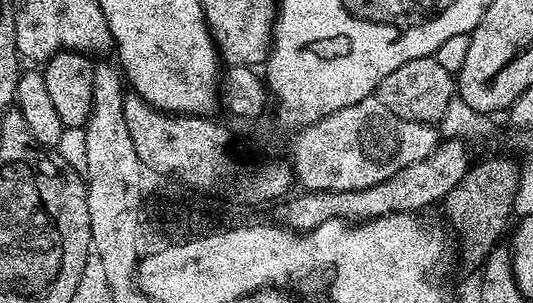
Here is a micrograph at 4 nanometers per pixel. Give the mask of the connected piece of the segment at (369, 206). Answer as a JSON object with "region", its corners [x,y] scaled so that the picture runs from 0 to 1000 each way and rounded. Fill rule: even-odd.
{"region":[[[863,455],[822,465],[820,485],[794,528],[741,568],[741,581],[734,581],[696,620],[660,627],[659,634],[583,627],[563,634],[565,640],[552,637],[533,670],[537,680],[527,693],[525,743],[544,759],[570,766],[598,752],[598,739],[623,719],[668,739],[687,733],[690,719],[709,719],[728,706],[790,700],[795,680],[812,680],[818,667],[820,677],[833,670],[839,634],[846,634],[846,620],[854,620],[854,607],[861,607],[861,594],[869,594],[869,581],[880,564],[884,518],[880,521],[880,495],[872,482],[878,479]]]}

